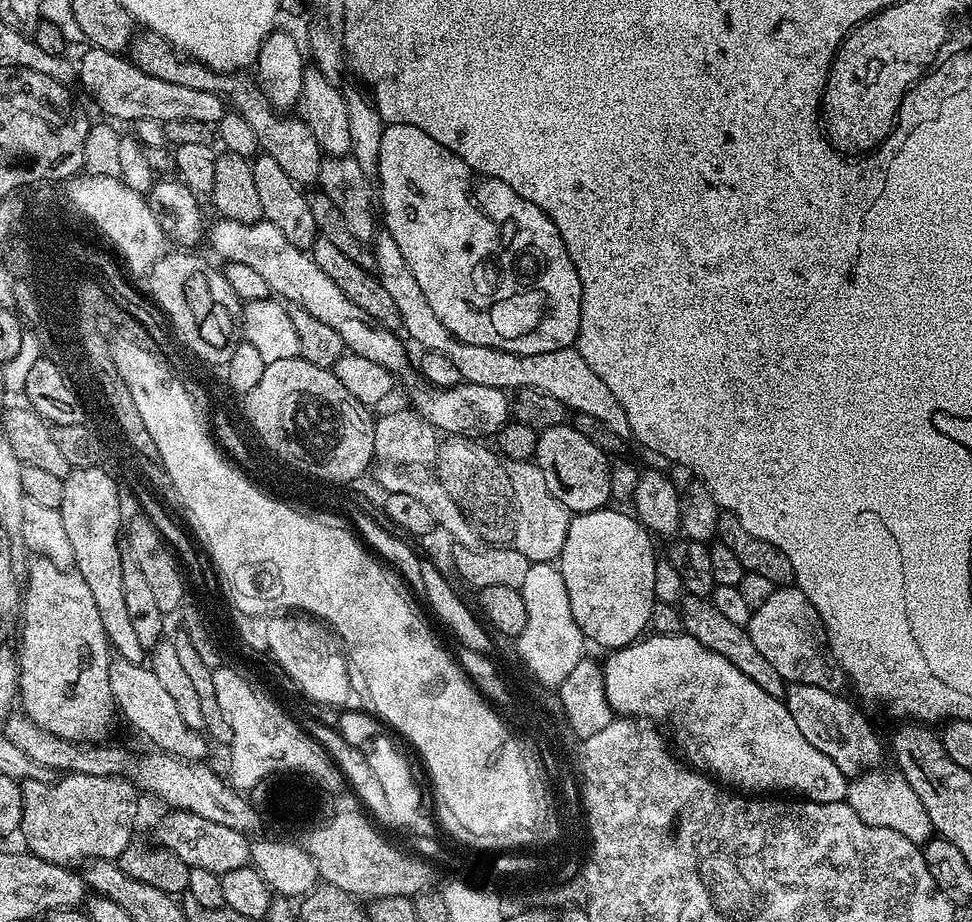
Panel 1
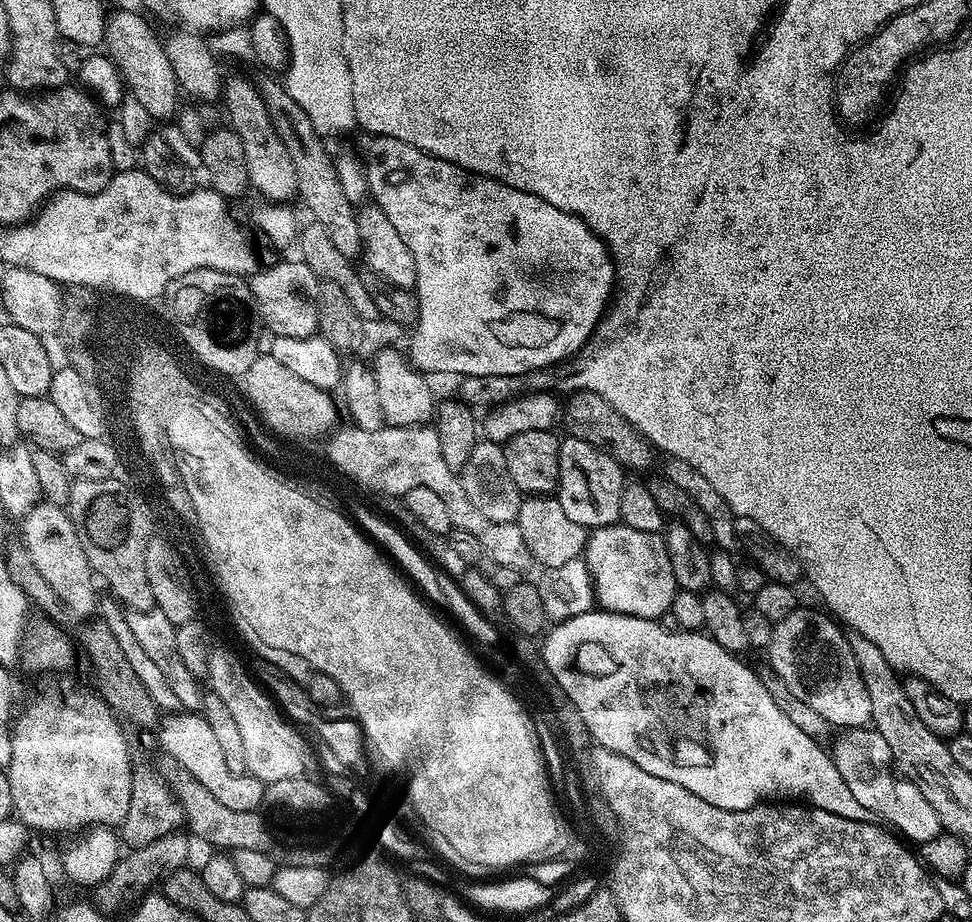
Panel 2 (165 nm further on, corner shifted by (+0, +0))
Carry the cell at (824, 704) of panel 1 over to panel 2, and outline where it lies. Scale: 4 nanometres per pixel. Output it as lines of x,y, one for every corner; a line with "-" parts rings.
875,727
850,728
841,734
842,738
832,749
832,757
846,786
853,791
854,798
864,809
875,817
880,816
878,818
886,820
884,822
891,827
896,826
908,839
916,841
916,844
926,843
943,831
938,814
918,786
903,778
896,769
893,750

